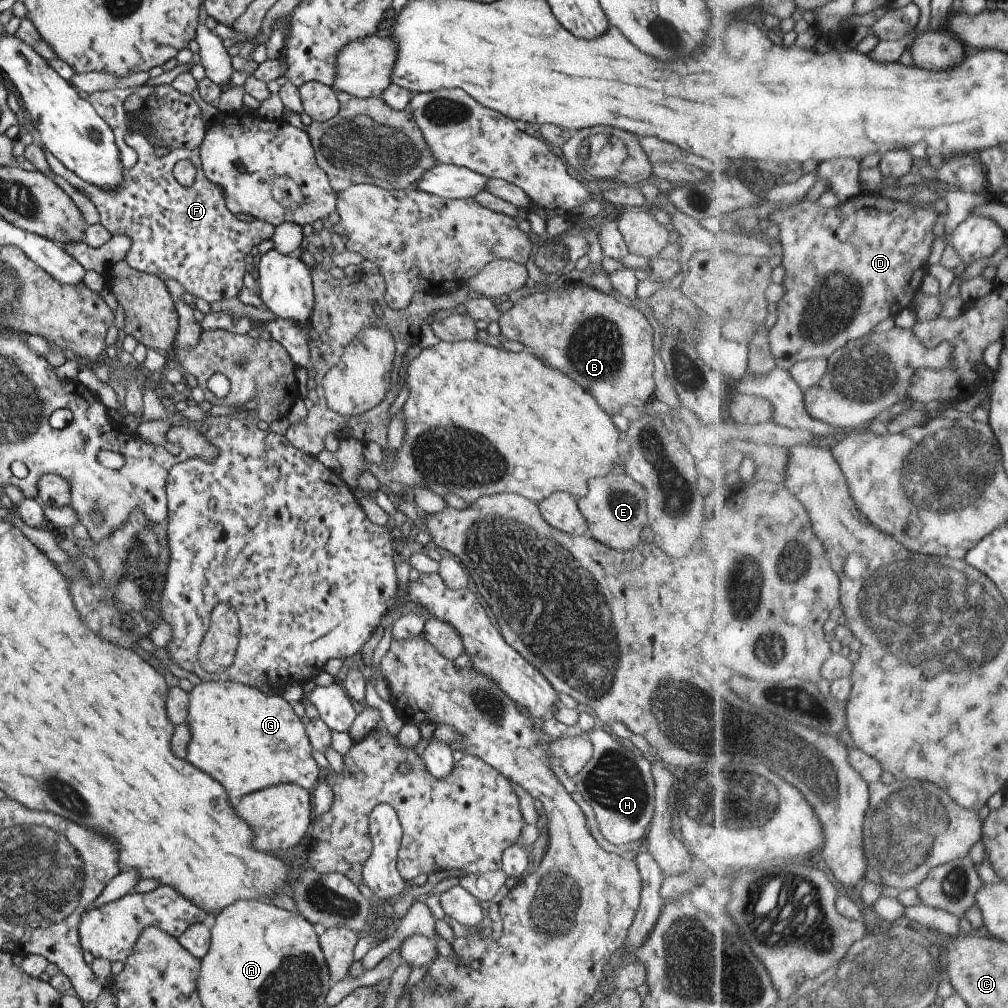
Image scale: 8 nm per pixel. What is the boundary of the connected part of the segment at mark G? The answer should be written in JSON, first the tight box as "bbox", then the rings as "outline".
{"bbox":[185,681,319,802],"outline":[[[230,681],[199,682],[188,694],[185,724],[190,735],[185,761],[219,782],[229,796],[229,802],[240,802],[243,796],[280,783],[292,783],[305,791],[318,782],[319,768],[311,757],[311,746],[304,732],[304,720],[297,718],[292,704],[279,694],[265,696],[263,692]]]}

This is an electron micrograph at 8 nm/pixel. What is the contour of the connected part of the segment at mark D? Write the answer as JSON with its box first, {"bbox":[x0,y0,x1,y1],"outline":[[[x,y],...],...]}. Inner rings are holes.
{"bbox":[770,192,939,371],"outline":[[[862,192],[858,196],[847,200],[843,204],[839,204],[834,208],[823,208],[818,203],[802,201],[795,204],[783,212],[777,212],[773,216],[775,222],[779,222],[779,243],[784,250],[783,267],[786,270],[786,276],[782,285],[785,294],[783,298],[777,302],[776,310],[778,313],[778,321],[770,332],[770,344],[774,358],[776,359],[776,367],[785,371],[791,371],[797,362],[802,362],[803,359],[829,359],[837,350],[842,350],[849,342],[859,341],[861,338],[869,337],[872,334],[873,328],[877,328],[877,324],[881,324],[884,318],[891,318],[909,309],[916,295],[922,291],[922,283],[928,274],[929,256],[931,256],[931,248],[935,242],[935,224],[937,224],[939,213],[935,205],[914,205],[911,201],[897,202],[885,198],[879,194]]]}

